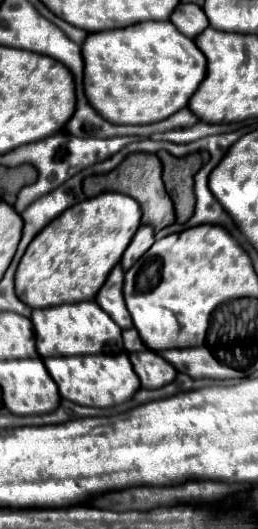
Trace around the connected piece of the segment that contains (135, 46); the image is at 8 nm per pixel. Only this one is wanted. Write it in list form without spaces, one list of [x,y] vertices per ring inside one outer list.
[[[139,22],[117,30],[87,34],[81,44],[81,56],[85,62],[85,96],[89,104],[111,124],[153,124],[169,118],[173,112],[187,106],[207,70],[203,52],[199,52],[195,42],[181,36],[181,32],[177,32],[177,28],[169,22]]]

